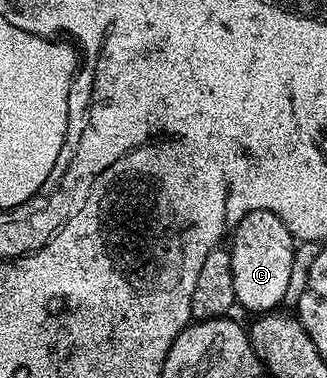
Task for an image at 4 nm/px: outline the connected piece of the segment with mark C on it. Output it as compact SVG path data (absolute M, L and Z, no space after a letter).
M261 209L244 215L244 219L240 219L234 228L228 245L232 259L235 302L251 309L254 315L277 310L286 300L295 246L296 238L272 211Z

